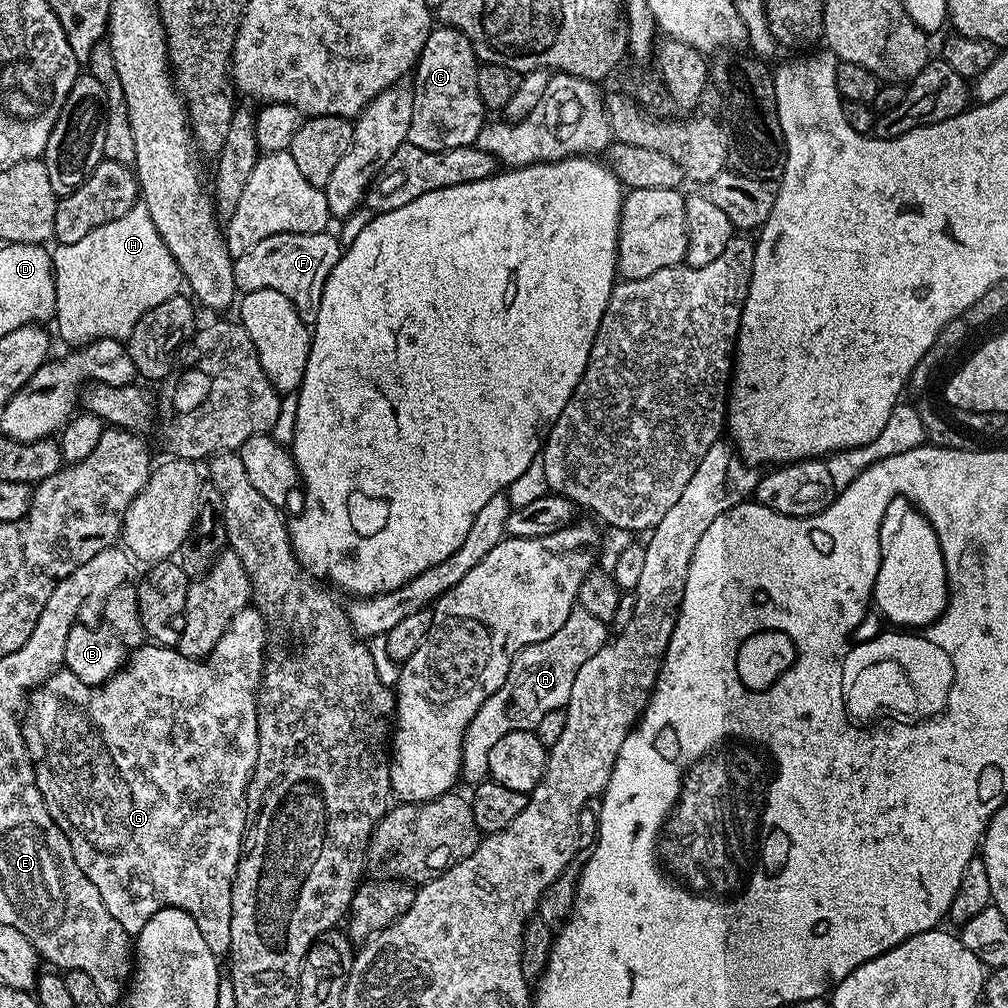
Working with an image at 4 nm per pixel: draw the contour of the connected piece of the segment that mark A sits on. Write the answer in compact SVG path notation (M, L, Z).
M577 606L572 609L570 618L566 618L562 630L554 630L554 634L542 642L527 644L514 658L504 685L490 694L486 702L482 702L478 714L474 714L468 723L462 750L463 779L483 781L488 776L490 750L500 739L506 738L506 734L511 732L535 729L536 724L542 722L543 716L550 714L550 710L564 708L578 670L582 670L582 665L594 658L594 654L598 654L598 650L609 639L609 625L594 618L590 610Z

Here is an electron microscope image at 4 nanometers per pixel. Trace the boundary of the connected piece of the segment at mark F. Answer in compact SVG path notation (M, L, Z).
M328 230L314 234L291 232L262 238L258 246L246 250L246 254L232 261L237 289L244 294L256 290L276 290L293 303L304 324L315 325L326 278L330 278L330 270L334 270L340 261L342 251L341 241L330 233Z

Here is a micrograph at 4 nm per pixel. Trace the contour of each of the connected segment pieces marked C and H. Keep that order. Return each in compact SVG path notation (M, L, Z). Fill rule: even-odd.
M447 26L433 27L422 46L420 58L414 69L414 77L416 76L416 84L414 83L412 88L414 114L410 118L407 143L418 146L422 150L434 150L435 152L475 145L480 129L486 123L486 117L484 117L486 107L480 100L476 85L477 67L476 52L459 30Z
M142 202L126 210L122 218L114 218L86 234L79 242L56 244L51 249L52 270L56 282L56 313L54 325L68 346L83 346L92 340L110 338L127 341L129 334L138 326L138 318L146 310L154 310L166 298L177 295L182 288L182 277L178 262L170 254L162 234L154 227L154 218Z

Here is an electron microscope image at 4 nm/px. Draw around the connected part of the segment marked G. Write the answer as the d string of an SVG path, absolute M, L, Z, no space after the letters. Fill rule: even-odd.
M249 606L238 610L238 614L234 614L234 618L230 622L228 631L222 634L222 638L214 646L212 655L207 659L192 660L188 656L182 655L179 650L172 646L161 646L155 642L145 642L138 648L131 649L130 655L127 657L126 666L121 667L120 671L115 672L110 679L105 680L99 686L93 686L82 682L82 678L78 678L78 674L67 670L56 672L50 678L46 678L46 682L38 688L32 689L26 700L26 707L22 712L22 727L24 729L24 745L28 747L28 755L32 757L32 763L36 769L36 785L42 794L42 798L46 802L46 810L50 810L50 818L54 818L54 822L62 830L62 834L66 834L66 838L72 847L74 858L78 862L78 866L82 870L82 874L86 874L86 878L90 880L98 888L101 894L102 902L105 903L107 910L122 924L124 930L128 933L135 934L142 930L142 926L146 926L146 922L154 914L158 914L158 910L163 908L181 908L186 910L186 914L190 914L190 918L194 918L194 922L198 922L198 930L202 930L202 938L206 938L206 946L210 946L210 950L217 958L223 957L228 952L230 946L230 922L232 921L232 883L236 877L236 867L240 861L240 853L244 846L244 830L248 827L248 783L252 777L252 771L256 765L258 758L258 714L256 713L256 697L258 695L258 677L263 673L266 663L266 648L264 652L264 643L268 640L269 629L266 627L264 616L256 607Z

